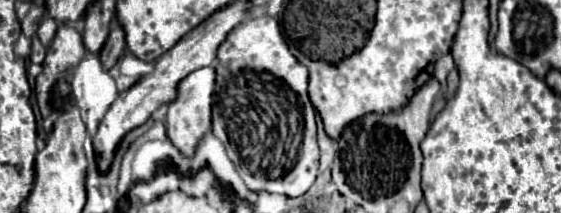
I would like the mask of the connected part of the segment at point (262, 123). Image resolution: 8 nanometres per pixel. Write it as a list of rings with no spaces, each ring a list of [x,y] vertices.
[[[271,16],[251,18],[235,26],[217,52],[219,64],[215,68],[215,96],[211,112],[211,130],[225,144],[229,158],[235,162],[245,184],[255,190],[279,192],[287,196],[305,194],[317,176],[319,166],[319,148],[317,148],[317,130],[315,130],[315,108],[309,102],[307,94],[307,68],[297,62],[289,52],[279,22]]]

